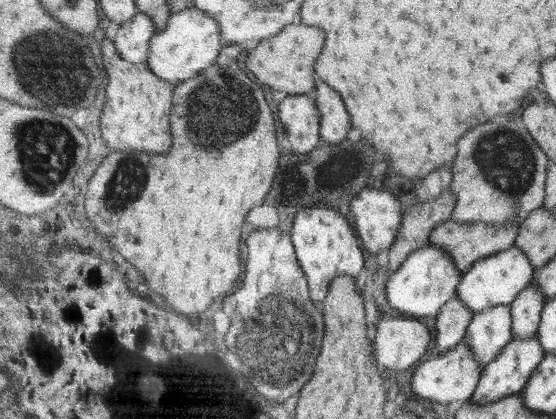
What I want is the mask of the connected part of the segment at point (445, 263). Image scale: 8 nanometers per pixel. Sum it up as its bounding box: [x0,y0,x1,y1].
[386,243,462,319]

